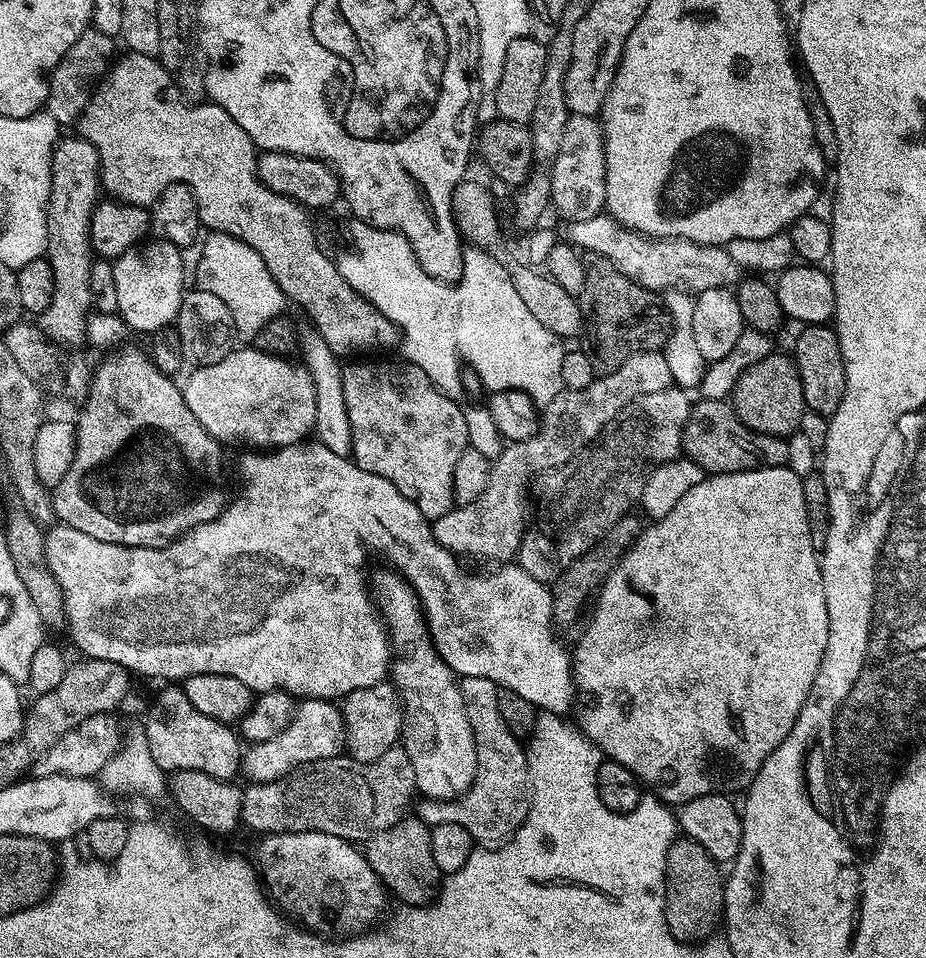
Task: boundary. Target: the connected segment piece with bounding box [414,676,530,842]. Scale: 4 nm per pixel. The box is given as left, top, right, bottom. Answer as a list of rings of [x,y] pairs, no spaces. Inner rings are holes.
[[[465,676],[462,680],[466,718],[472,727],[472,737],[476,743],[476,773],[474,782],[462,795],[455,800],[429,800],[421,799],[415,805],[415,815],[419,816],[425,824],[433,826],[440,823],[454,823],[462,826],[467,834],[476,842],[500,842],[512,835],[528,813],[530,789],[528,786],[528,757],[523,743],[502,722],[502,714],[498,714],[498,698],[496,697],[497,685],[490,682],[490,678],[474,678]]]

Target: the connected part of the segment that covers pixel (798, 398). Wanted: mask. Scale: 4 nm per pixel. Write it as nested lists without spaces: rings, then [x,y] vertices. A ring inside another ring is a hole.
[[[773,354],[762,358],[762,362],[754,362],[754,366],[750,366],[750,370],[746,370],[738,378],[730,403],[745,428],[771,436],[791,436],[799,429],[800,419],[806,410],[802,378],[796,369],[795,359],[791,355]]]

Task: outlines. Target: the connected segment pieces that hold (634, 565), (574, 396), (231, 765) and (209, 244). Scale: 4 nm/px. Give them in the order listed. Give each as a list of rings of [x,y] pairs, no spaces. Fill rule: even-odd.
[[[788,467],[755,468],[749,472],[731,472],[721,476],[705,475],[704,480],[682,495],[670,514],[653,519],[648,525],[628,547],[624,557],[612,567],[612,572],[595,597],[590,619],[579,633],[581,636],[576,649],[573,647],[570,652],[572,679],[583,695],[585,692],[592,696],[588,709],[580,716],[579,730],[590,738],[590,742],[598,745],[607,759],[626,766],[626,770],[630,770],[641,785],[655,793],[665,805],[679,806],[702,794],[732,794],[735,788],[747,789],[762,762],[766,762],[766,758],[778,750],[786,734],[790,734],[810,694],[810,686],[814,686],[814,678],[818,678],[822,654],[826,654],[830,622],[820,573],[820,556],[810,542],[804,481]],[[655,611],[660,612],[660,620],[652,620],[656,616]]]
[[[661,351],[631,355],[614,371],[595,378],[597,380],[590,381],[585,388],[576,388],[573,392],[562,390],[549,404],[543,405],[539,413],[540,425],[535,434],[525,440],[509,443],[491,461],[486,488],[477,500],[453,507],[442,518],[431,521],[432,537],[447,552],[460,558],[473,556],[476,560],[496,560],[492,562],[504,562],[511,552],[512,555],[519,553],[520,540],[526,535],[526,521],[530,516],[529,501],[528,504],[524,501],[524,487],[528,479],[530,484],[537,474],[562,467],[569,458],[581,452],[634,398],[658,393],[673,385],[670,366]]]
[[[164,686],[156,696],[156,701],[148,708],[148,717],[142,724],[146,734],[146,742],[154,762],[171,774],[178,770],[198,770],[202,774],[210,774],[210,778],[232,780],[235,772],[242,768],[242,740],[235,731],[232,732],[227,723],[215,720],[202,710],[196,710],[190,698],[186,698],[183,687]]]
[[[209,231],[208,237],[203,237],[201,258],[198,259],[196,274],[194,277],[195,287],[206,290],[206,294],[214,294],[221,302],[226,305],[226,310],[230,310],[230,318],[234,318],[236,327],[236,340],[240,342],[250,342],[270,322],[275,316],[281,315],[285,310],[286,297],[284,291],[274,282],[270,270],[266,270],[266,262],[246,242],[242,242],[233,236],[227,236],[225,232]]]

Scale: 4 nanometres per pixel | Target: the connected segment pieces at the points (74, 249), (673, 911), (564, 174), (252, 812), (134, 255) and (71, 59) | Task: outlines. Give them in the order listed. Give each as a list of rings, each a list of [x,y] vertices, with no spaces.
[[[73,134],[65,138],[57,139],[54,150],[52,151],[52,173],[50,174],[50,198],[48,199],[48,246],[46,249],[46,259],[50,262],[50,266],[54,270],[54,298],[50,302],[50,306],[46,306],[44,312],[39,313],[38,327],[42,329],[44,335],[57,345],[63,344],[84,344],[88,335],[88,326],[86,317],[93,311],[92,296],[90,288],[91,270],[94,261],[94,253],[92,251],[92,239],[90,238],[90,222],[92,221],[92,211],[98,203],[98,195],[102,185],[100,182],[100,163],[98,162],[98,150],[94,150],[94,146],[90,142],[86,142],[84,137],[79,134]]]
[[[679,838],[667,845],[662,860],[662,883],[664,885],[664,917],[672,937],[681,942],[703,942],[717,931],[722,920],[724,906],[724,880],[721,865],[712,859],[702,846],[692,840]]]
[[[569,115],[566,130],[562,130],[562,146],[550,165],[553,209],[564,215],[565,221],[585,220],[601,215],[606,205],[606,158],[604,157],[604,130],[594,116]]]
[[[397,746],[390,750],[386,750],[386,754],[382,754],[382,758],[367,762],[354,762],[352,757],[347,754],[331,756],[325,760],[315,760],[309,764],[298,766],[293,772],[288,772],[277,780],[262,782],[261,784],[252,782],[247,786],[249,788],[245,787],[243,789],[244,797],[240,803],[240,819],[243,827],[253,828],[254,831],[260,832],[259,834],[275,834],[278,832],[325,832],[326,834],[334,834],[338,838],[342,838],[349,842],[367,841],[368,837],[374,835],[378,830],[386,830],[390,826],[394,826],[394,822],[403,820],[405,816],[409,815],[410,805],[413,803],[412,796],[415,797],[417,795],[414,770],[410,766],[410,758],[406,754],[406,750],[403,746]]]
[[[149,239],[126,254],[117,256],[112,265],[118,296],[118,315],[131,331],[133,328],[145,334],[169,327],[175,321],[180,309],[180,298],[186,291],[181,249],[169,240],[155,239]]]
[[[89,26],[80,35],[78,42],[74,42],[74,46],[70,46],[66,54],[62,54],[58,66],[54,66],[54,70],[48,77],[48,103],[46,105],[46,111],[56,119],[57,125],[75,125],[79,121],[86,106],[92,101],[93,90],[104,79],[104,73],[108,71],[117,55],[116,44],[117,41],[113,37],[102,34],[97,28]]]

